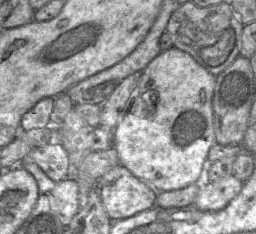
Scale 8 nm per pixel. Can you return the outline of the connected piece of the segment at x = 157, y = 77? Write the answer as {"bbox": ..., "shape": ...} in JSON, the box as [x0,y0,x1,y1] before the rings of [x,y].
{"bbox":[114,47,216,192],"shape":[[[172,47],[161,51],[141,72],[138,87],[114,129],[119,164],[157,192],[178,190],[204,180],[207,156],[215,141],[213,95],[216,76],[189,53]]]}

